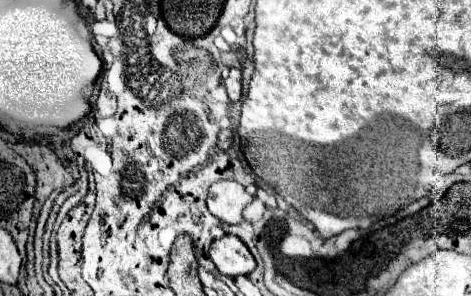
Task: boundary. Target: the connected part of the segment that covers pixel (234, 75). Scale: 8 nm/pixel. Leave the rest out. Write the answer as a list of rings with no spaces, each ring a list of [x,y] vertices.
[[[229,69],[229,75],[225,79],[225,87],[231,101],[241,99],[241,69]]]

